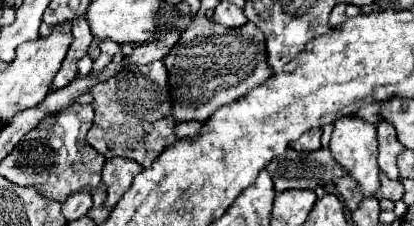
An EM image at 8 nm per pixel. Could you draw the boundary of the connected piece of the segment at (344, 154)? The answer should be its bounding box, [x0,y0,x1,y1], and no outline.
[330,117,380,197]

